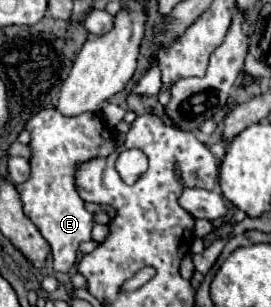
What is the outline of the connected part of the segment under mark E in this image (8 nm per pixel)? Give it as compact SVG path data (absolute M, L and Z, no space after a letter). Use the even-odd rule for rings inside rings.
M50 104L42 108L32 120L28 120L26 130L34 136L30 148L34 156L30 158L32 176L24 184L18 184L16 190L20 194L24 214L32 220L32 224L40 230L46 242L52 248L54 270L56 272L70 272L76 264L78 246L82 242L92 240L94 228L94 214L86 210L84 200L76 188L76 172L84 162L92 158L106 158L116 150L116 140L112 132L102 124L98 114L84 114L84 116L60 116L56 108Z

